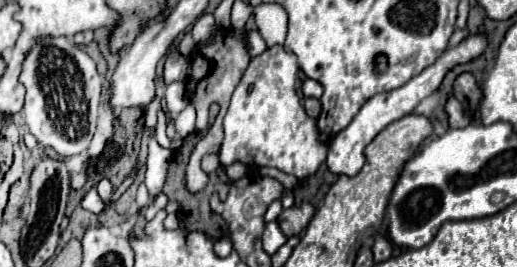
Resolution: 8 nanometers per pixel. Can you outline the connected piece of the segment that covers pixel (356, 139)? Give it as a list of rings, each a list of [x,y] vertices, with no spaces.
[[[470,33],[466,39],[460,41],[460,45],[448,47],[448,49],[438,57],[438,61],[436,61],[434,65],[426,67],[420,75],[412,77],[404,87],[394,89],[394,91],[388,91],[388,93],[378,93],[378,95],[374,95],[372,99],[368,99],[368,101],[362,105],[362,109],[358,111],[358,115],[352,119],[352,123],[350,123],[346,129],[342,129],[342,131],[330,141],[330,145],[328,145],[328,159],[326,159],[328,169],[330,169],[332,173],[336,173],[336,175],[354,177],[354,175],[362,169],[362,165],[364,165],[364,161],[366,161],[366,159],[364,159],[364,149],[372,143],[372,139],[374,139],[382,129],[386,129],[390,123],[394,123],[394,121],[398,121],[402,115],[414,111],[414,107],[418,107],[418,103],[420,103],[422,99],[430,97],[430,95],[442,85],[442,81],[444,81],[444,77],[446,77],[448,71],[452,71],[456,65],[462,65],[462,63],[468,63],[468,61],[476,59],[476,57],[486,49],[486,45],[488,45],[488,35],[486,35],[486,33]]]

